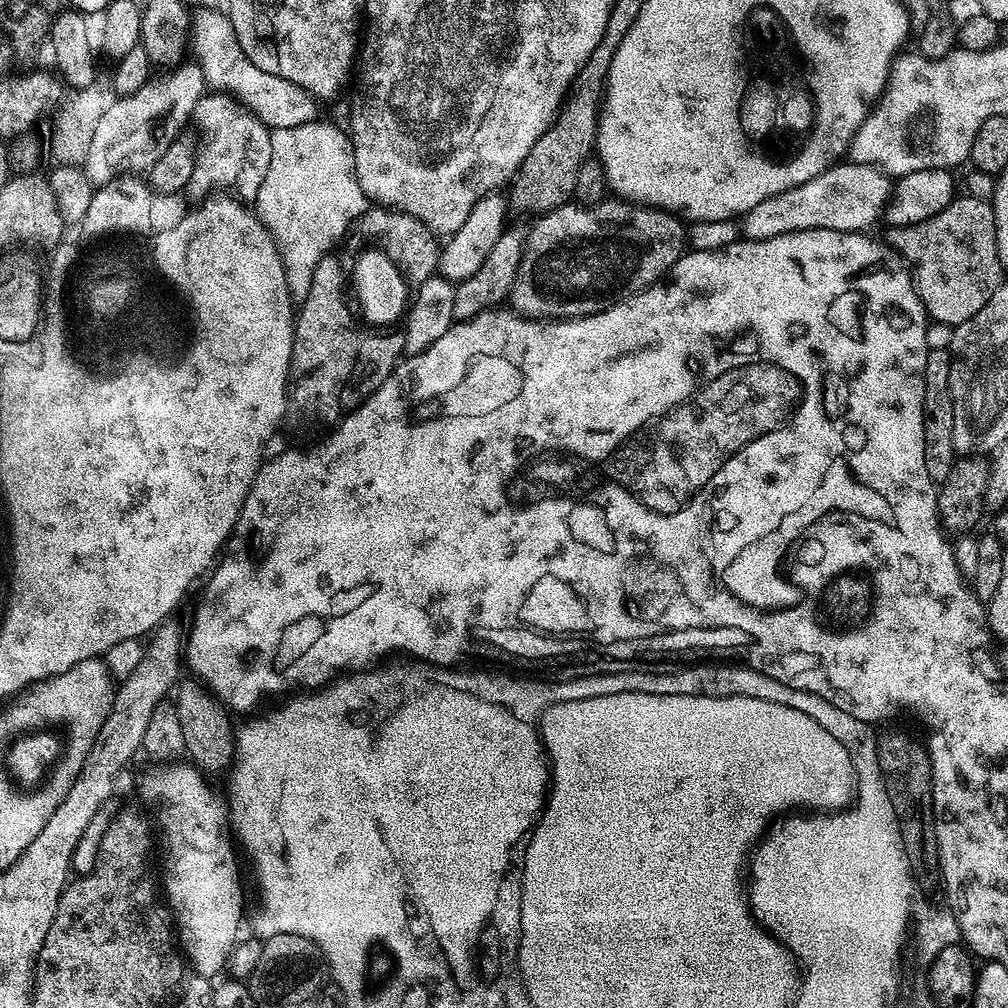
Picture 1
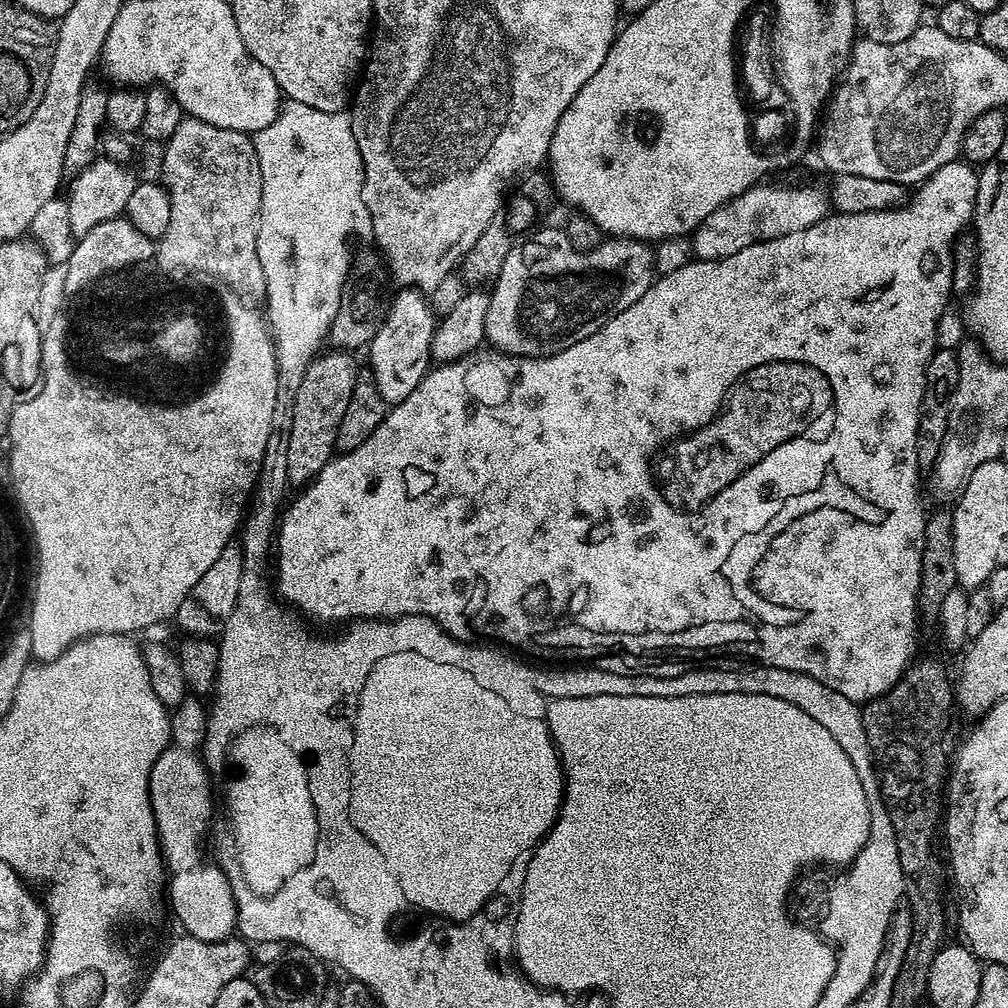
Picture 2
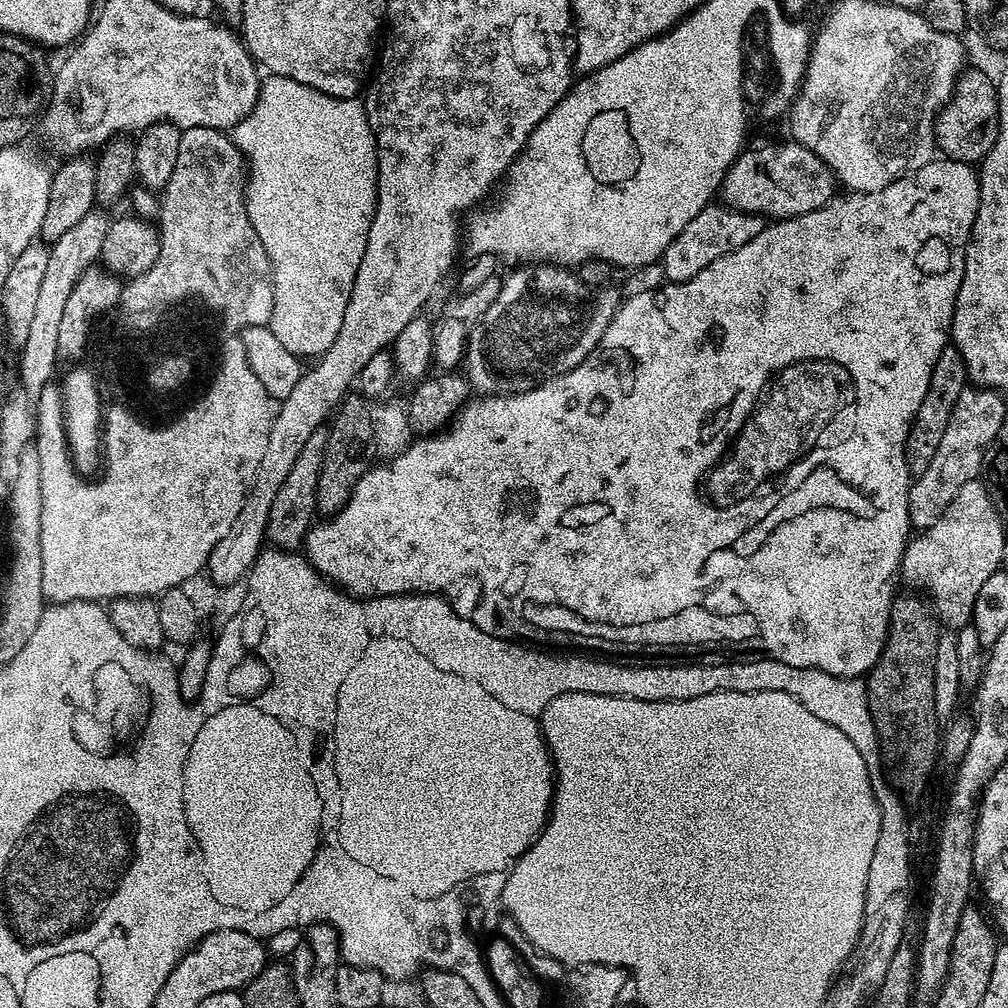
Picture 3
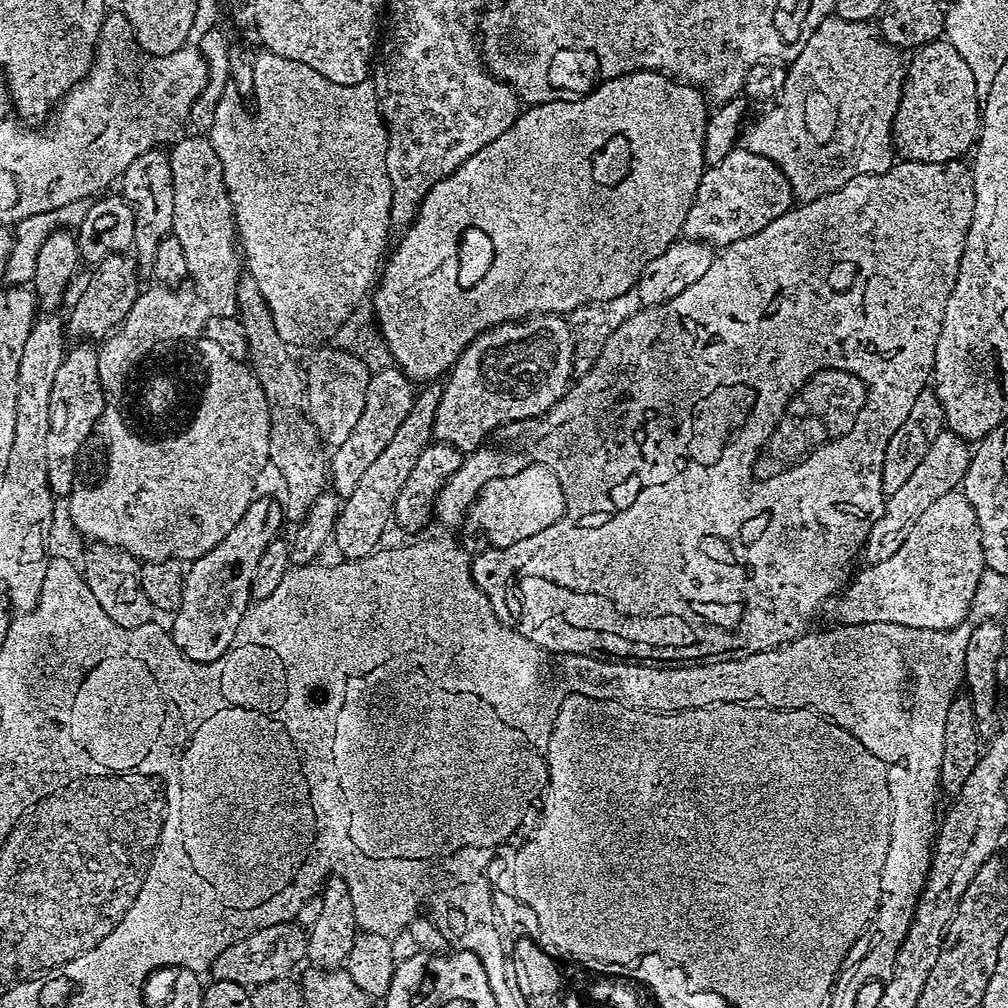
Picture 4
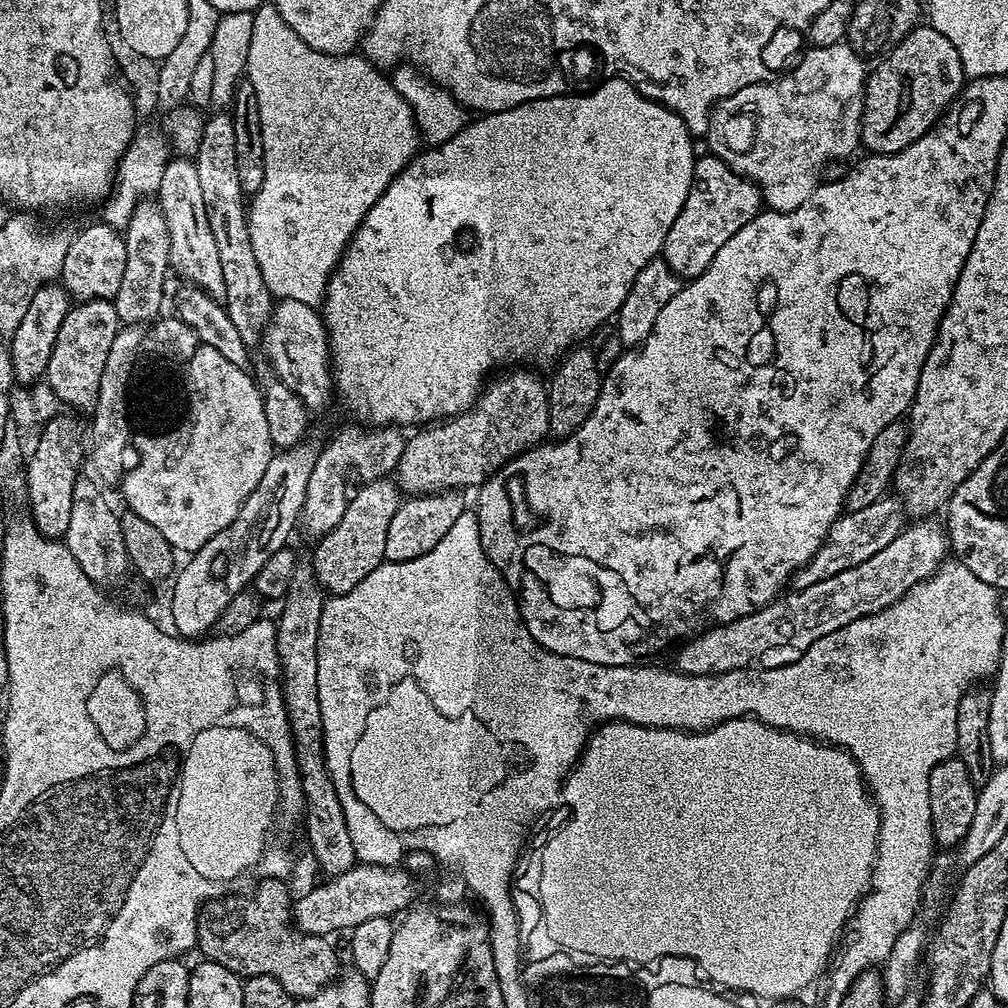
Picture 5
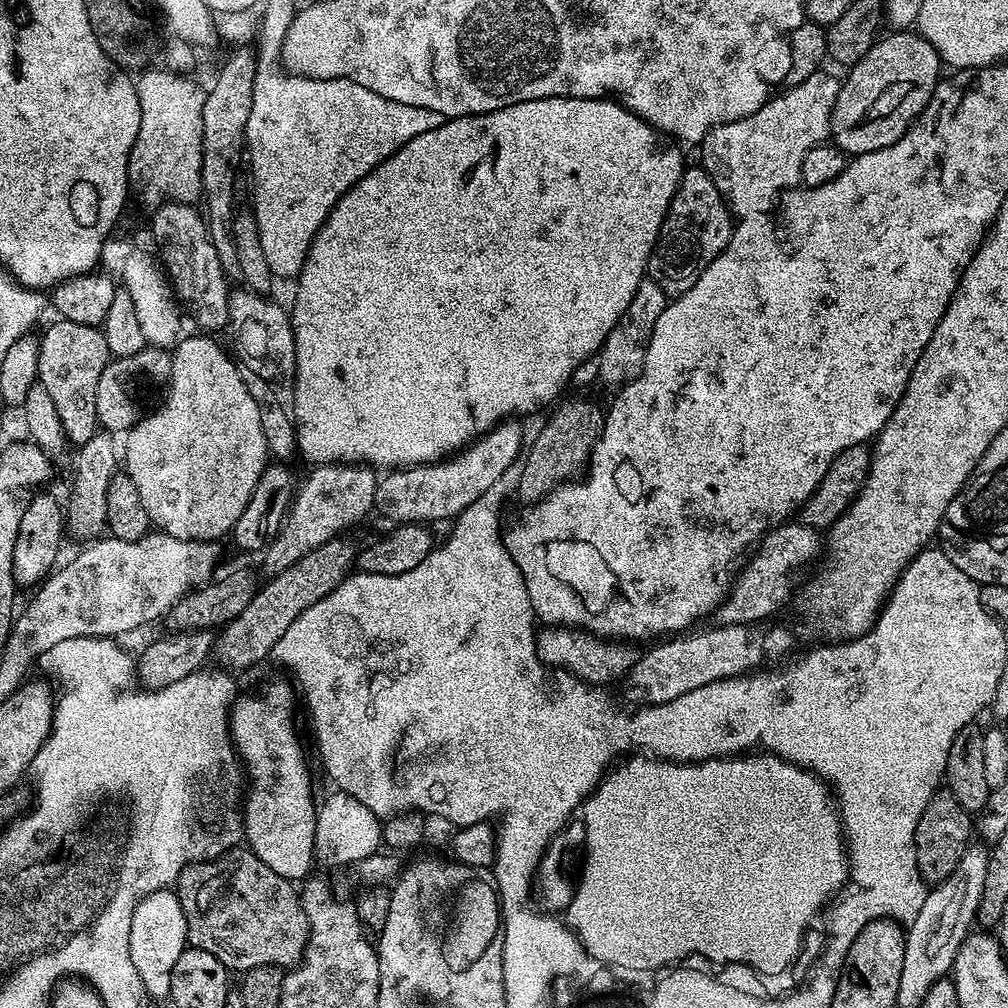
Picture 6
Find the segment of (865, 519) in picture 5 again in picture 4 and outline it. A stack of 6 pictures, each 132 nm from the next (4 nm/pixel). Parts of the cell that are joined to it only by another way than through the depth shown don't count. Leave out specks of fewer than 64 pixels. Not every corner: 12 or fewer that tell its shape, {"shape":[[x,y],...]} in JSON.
{"shape":[[934,438],[910,479],[885,499],[863,563],[891,558],[910,526],[963,485],[969,441]]}

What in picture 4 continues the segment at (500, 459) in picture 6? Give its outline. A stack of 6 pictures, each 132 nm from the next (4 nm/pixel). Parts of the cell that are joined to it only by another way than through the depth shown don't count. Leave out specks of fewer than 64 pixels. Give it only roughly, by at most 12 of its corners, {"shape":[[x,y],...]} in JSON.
{"shape":[[560,314],[488,328],[443,381],[433,437],[475,452],[568,393]]}

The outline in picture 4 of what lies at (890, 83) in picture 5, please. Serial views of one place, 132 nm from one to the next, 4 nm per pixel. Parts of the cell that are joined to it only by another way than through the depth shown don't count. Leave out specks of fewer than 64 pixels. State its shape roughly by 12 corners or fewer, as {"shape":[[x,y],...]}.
{"shape":[[947,38],[915,49],[892,123],[905,161],[980,138],[982,90]]}

